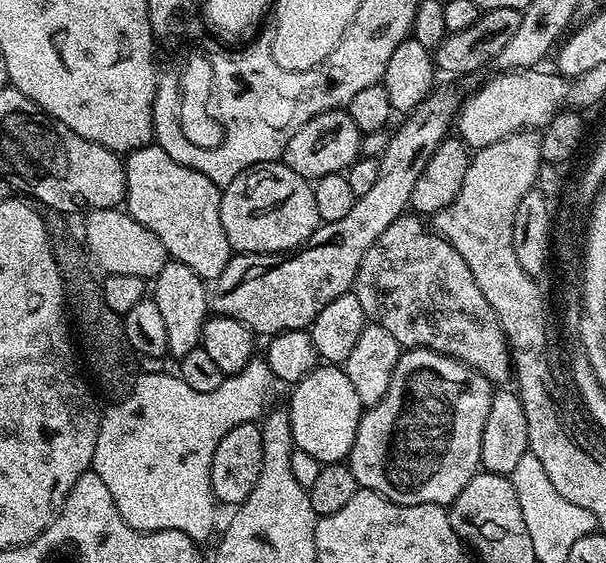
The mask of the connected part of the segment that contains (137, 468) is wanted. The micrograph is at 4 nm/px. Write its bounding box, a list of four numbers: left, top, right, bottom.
[91,356,273,544]

